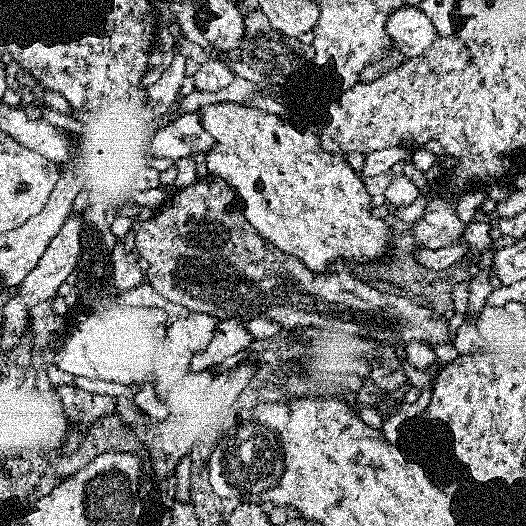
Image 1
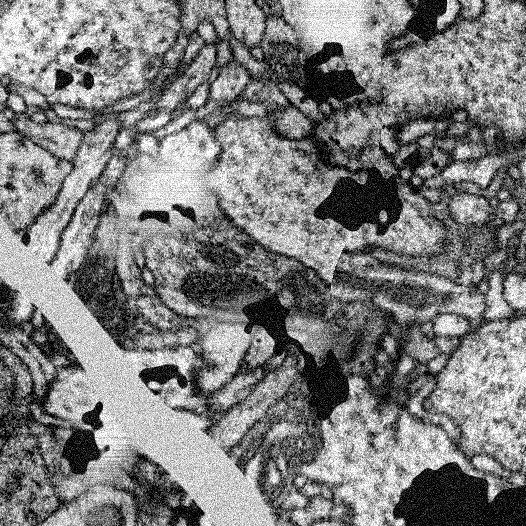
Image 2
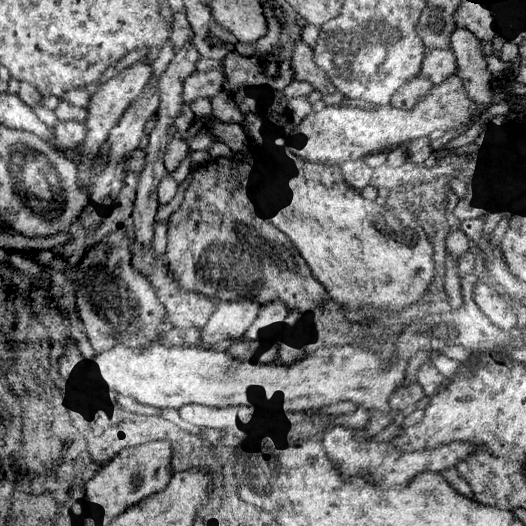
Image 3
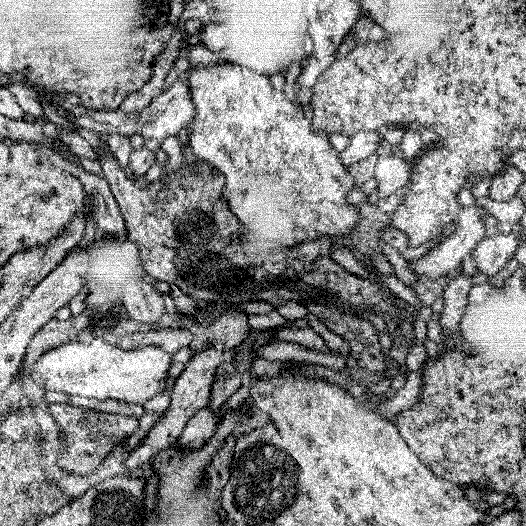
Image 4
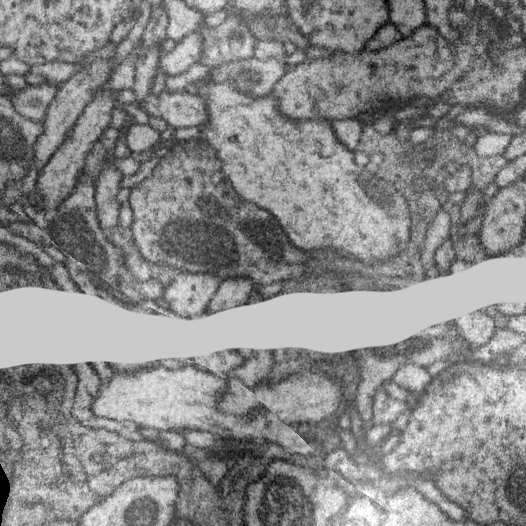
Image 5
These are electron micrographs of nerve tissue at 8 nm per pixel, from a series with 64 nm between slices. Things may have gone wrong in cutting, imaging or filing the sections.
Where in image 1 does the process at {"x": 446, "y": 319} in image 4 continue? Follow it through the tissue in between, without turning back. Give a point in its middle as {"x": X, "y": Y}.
{"x": 481, "y": 289}

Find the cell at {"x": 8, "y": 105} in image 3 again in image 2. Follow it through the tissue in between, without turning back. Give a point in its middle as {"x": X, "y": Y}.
{"x": 3, "y": 122}

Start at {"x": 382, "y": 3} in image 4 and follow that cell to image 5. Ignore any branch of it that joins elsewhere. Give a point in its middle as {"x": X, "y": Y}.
{"x": 408, "y": 12}

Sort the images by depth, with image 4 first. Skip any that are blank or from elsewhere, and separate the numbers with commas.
4, 1, 2, 5, 3

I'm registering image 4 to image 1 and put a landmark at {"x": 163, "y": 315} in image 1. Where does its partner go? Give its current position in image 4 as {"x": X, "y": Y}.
{"x": 191, "y": 337}

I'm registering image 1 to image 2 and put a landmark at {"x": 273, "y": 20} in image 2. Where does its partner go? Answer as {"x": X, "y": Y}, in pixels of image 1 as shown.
{"x": 257, "y": 23}

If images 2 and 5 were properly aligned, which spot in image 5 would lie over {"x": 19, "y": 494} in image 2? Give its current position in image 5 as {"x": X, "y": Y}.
{"x": 46, "y": 496}

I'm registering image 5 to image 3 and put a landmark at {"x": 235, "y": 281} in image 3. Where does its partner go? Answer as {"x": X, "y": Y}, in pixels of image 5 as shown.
{"x": 201, "y": 252}

